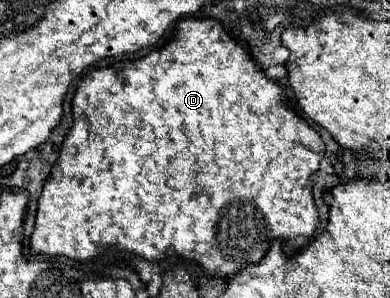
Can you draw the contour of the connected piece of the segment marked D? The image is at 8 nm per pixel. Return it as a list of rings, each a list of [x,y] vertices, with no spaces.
[[[185,18],[177,24],[175,36],[163,48],[157,48],[133,62],[117,62],[109,68],[91,70],[75,90],[73,108],[75,122],[63,140],[61,156],[55,162],[39,196],[35,230],[31,234],[31,250],[35,254],[61,254],[85,262],[101,252],[99,246],[119,246],[121,250],[131,250],[149,262],[159,262],[165,260],[167,254],[175,254],[195,260],[209,274],[233,276],[241,268],[257,264],[271,246],[271,240],[283,240],[286,254],[291,255],[301,246],[301,236],[314,236],[319,226],[319,216],[311,188],[319,170],[319,162],[325,156],[325,146],[319,134],[287,106],[285,88],[277,80],[265,76],[265,72],[251,60],[251,56],[225,32],[219,20]]]

